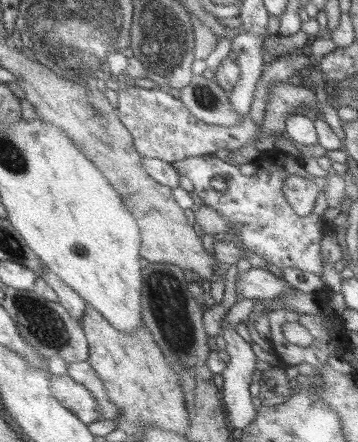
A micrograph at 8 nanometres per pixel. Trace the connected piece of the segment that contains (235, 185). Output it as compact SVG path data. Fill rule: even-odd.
M273 150L261 153L255 163L258 169L251 177L243 175L238 165L229 165L214 155L188 157L170 165L179 176L192 181L193 192L204 201L204 206L200 205L192 210L196 215L195 222L206 235L220 233L220 219L222 219L230 229L236 229L248 251L262 256L270 265L282 270L299 269L322 279L323 258L320 253L322 249L320 241L326 237L328 228L333 225L324 222L322 218L324 212L328 210L324 180L317 180L320 193L314 209L307 216L301 216L286 203L282 187L286 179L292 175L314 179L305 170L302 162ZM216 177L220 177L226 183L222 191L215 191L210 186L210 181Z

